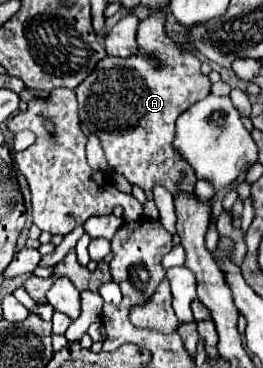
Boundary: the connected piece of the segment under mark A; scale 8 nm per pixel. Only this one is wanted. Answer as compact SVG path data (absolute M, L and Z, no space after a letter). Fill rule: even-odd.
M149 17L141 21L137 29L139 57L105 57L97 63L95 71L77 87L77 101L79 101L79 119L83 127L87 127L93 135L101 139L99 127L109 127L103 131L103 149L109 167L123 175L129 183L141 185L143 189L151 189L153 185L163 185L171 193L177 189L193 191L197 175L195 169L173 149L175 139L175 121L177 117L187 111L193 103L207 97L211 91L211 81L201 73L201 61L185 53L181 45L177 45L163 29L163 17ZM147 55L155 55L161 61L161 69L153 69Z

